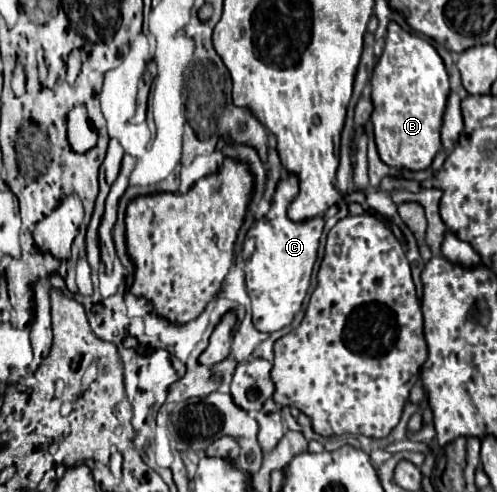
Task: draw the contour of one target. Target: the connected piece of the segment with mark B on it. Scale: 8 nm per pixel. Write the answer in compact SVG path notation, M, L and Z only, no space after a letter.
M391 21L385 49L371 77L371 101L375 109L370 122L383 163L409 171L431 167L433 157L441 149L439 133L449 91L449 75L437 51L425 39L403 31L395 21Z

